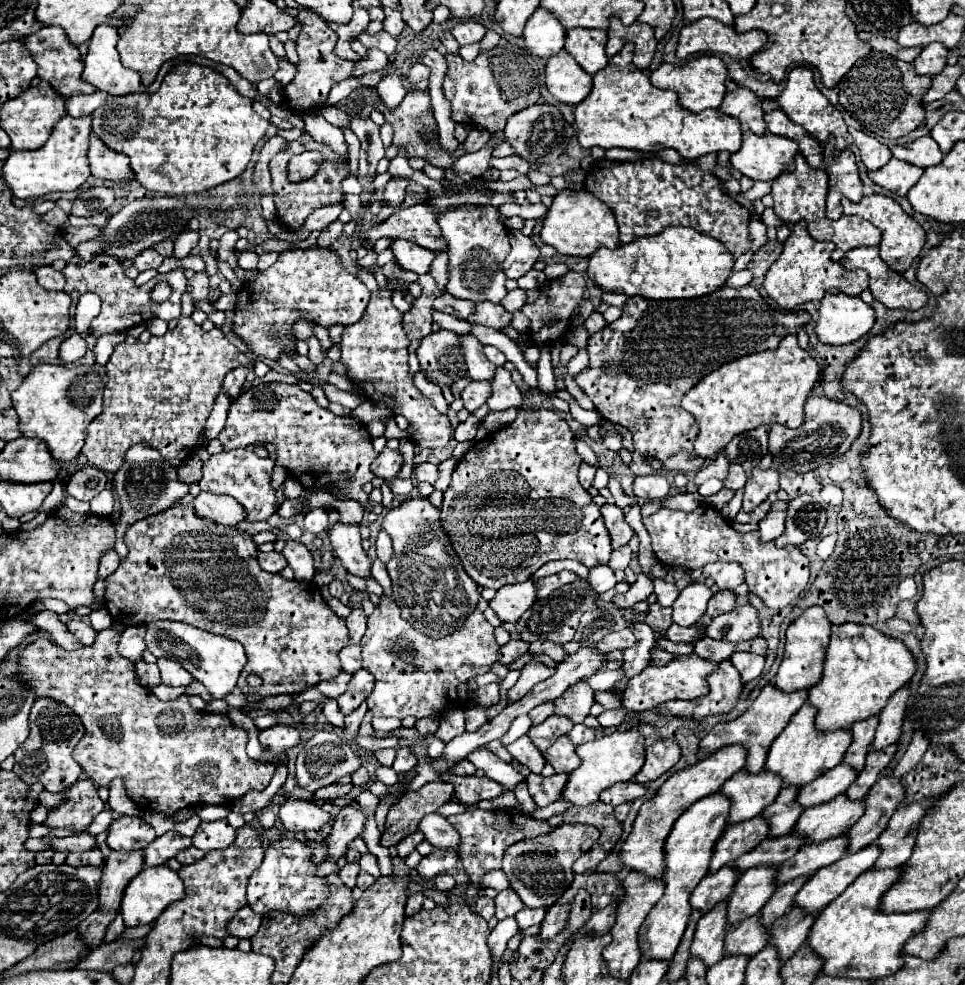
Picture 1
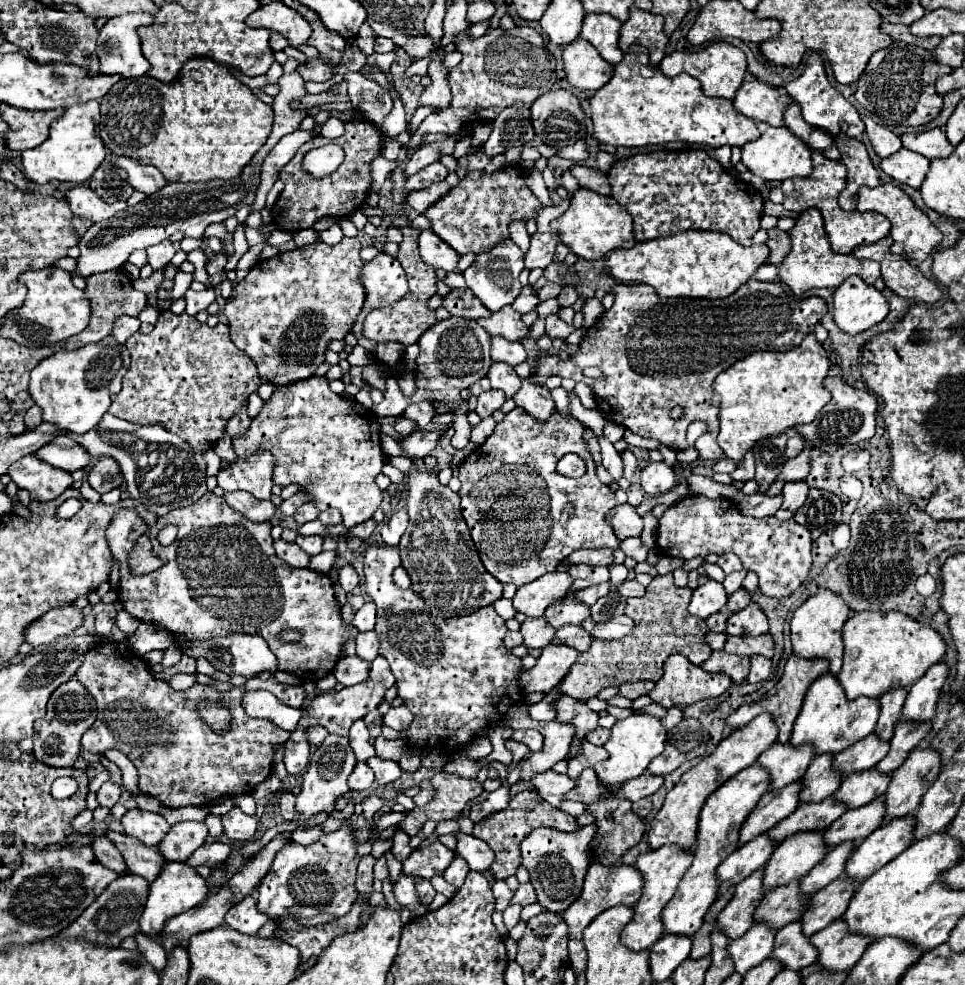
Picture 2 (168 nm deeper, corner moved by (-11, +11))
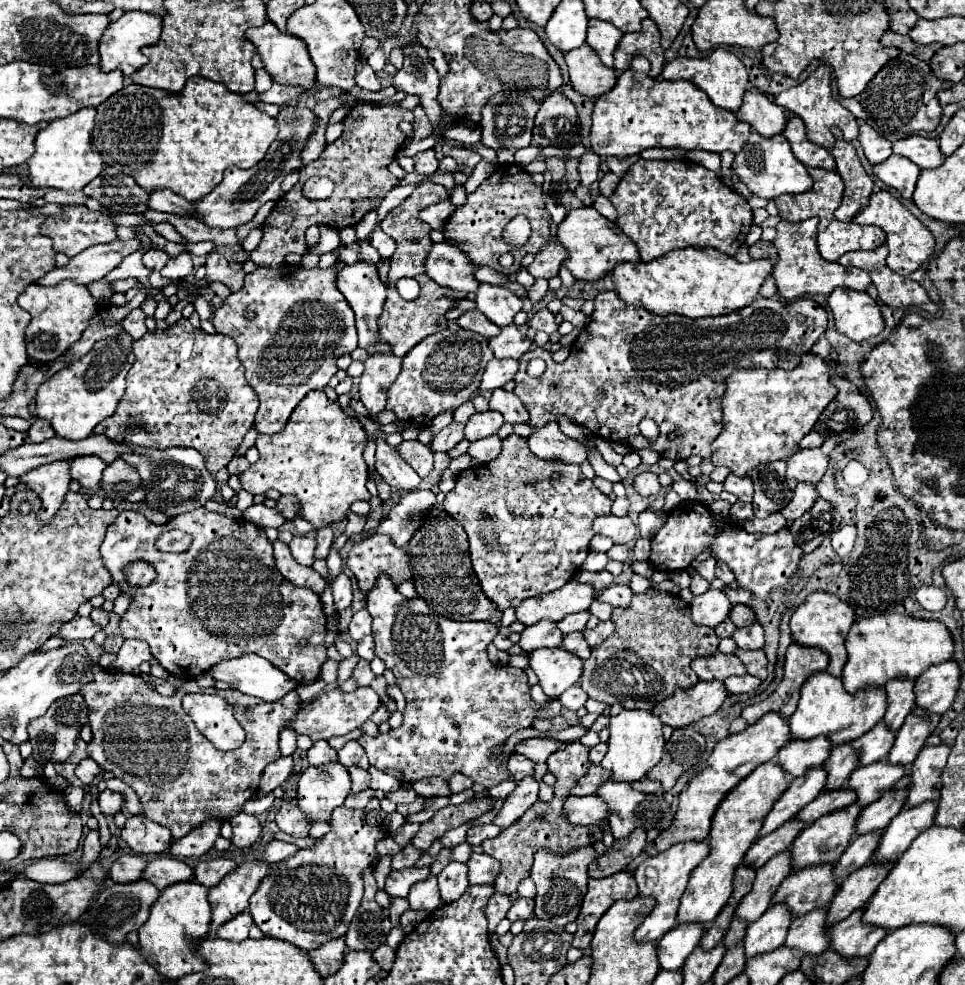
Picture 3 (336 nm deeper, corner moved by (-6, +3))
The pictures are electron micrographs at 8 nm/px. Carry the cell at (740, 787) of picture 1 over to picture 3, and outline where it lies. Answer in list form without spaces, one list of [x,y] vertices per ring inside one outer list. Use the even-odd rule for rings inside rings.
[[[816,737],[812,741],[788,741],[776,755],[778,765],[792,777],[802,777],[806,771],[816,769],[828,757],[830,745],[824,737]]]

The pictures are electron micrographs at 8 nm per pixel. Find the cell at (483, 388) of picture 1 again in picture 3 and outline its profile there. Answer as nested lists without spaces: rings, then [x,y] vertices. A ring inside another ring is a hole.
[[[488,409],[488,411],[484,411],[484,413],[474,413],[474,415],[470,417],[470,421],[466,423],[464,437],[470,439],[470,441],[488,437],[488,435],[496,433],[502,423],[504,423],[504,419],[500,417],[500,413],[496,413],[496,411],[492,411],[492,409]]]

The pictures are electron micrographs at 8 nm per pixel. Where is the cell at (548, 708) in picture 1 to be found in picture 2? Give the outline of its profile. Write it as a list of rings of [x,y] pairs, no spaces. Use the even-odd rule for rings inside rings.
[[[655,575],[647,585],[647,591],[639,599],[627,599],[625,615],[635,621],[635,627],[629,635],[617,641],[593,639],[591,647],[579,655],[577,663],[571,667],[567,677],[561,683],[561,689],[579,701],[595,697],[607,687],[619,687],[623,683],[635,681],[653,681],[657,683],[663,677],[663,663],[669,655],[681,653],[693,665],[701,665],[711,655],[711,647],[705,641],[709,627],[703,619],[693,617],[687,611],[691,601],[691,589],[677,587],[673,575]]]

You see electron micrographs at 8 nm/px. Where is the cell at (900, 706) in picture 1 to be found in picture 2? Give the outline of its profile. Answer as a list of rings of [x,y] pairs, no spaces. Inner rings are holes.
[[[939,661],[935,663],[913,687],[909,689],[907,701],[903,705],[903,721],[931,721],[935,717],[937,699],[941,687],[945,685],[949,675],[949,665]]]

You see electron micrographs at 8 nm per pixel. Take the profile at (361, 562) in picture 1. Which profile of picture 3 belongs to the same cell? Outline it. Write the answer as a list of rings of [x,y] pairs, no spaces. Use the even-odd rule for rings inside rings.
[[[380,573],[374,581],[374,587],[366,593],[366,609],[374,619],[372,637],[376,643],[376,657],[380,657],[386,663],[386,669],[396,675],[398,687],[406,697],[404,723],[398,729],[378,737],[364,735],[358,739],[370,759],[370,765],[382,769],[402,783],[412,783],[416,779],[434,775],[450,779],[450,775],[456,771],[468,775],[486,789],[504,781],[508,777],[508,769],[500,763],[500,757],[488,761],[490,753],[498,743],[504,743],[518,729],[530,727],[540,705],[532,701],[528,677],[522,669],[490,663],[486,647],[492,643],[498,627],[490,621],[462,623],[440,617],[432,613],[424,601],[404,599],[386,573]]]

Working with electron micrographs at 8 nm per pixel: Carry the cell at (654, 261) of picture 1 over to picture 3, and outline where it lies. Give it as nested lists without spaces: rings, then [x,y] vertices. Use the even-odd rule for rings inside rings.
[[[686,247],[672,249],[660,259],[648,263],[620,263],[612,269],[612,281],[618,297],[628,305],[640,305],[650,313],[668,315],[678,313],[692,319],[726,315],[756,299],[760,285],[772,271],[772,261],[752,259],[748,263],[738,263],[734,257],[724,257],[712,247]]]

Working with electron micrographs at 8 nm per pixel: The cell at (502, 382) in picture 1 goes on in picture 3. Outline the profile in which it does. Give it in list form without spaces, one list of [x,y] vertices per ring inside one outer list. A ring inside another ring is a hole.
[[[548,421],[544,427],[532,427],[532,435],[528,437],[530,451],[542,459],[560,459],[564,463],[584,463],[586,461],[586,447],[570,437],[566,437],[556,421]]]

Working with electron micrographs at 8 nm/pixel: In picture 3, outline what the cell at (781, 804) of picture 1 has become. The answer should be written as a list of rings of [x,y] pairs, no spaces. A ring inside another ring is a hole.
[[[840,745],[840,749],[830,751],[830,757],[824,761],[822,767],[828,773],[824,791],[842,789],[846,785],[850,773],[856,769],[856,753],[852,753],[850,745]]]

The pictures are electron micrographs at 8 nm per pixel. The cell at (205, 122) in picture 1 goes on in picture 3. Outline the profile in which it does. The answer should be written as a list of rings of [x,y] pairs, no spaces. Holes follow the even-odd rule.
[[[200,75],[188,79],[180,93],[168,93],[162,89],[130,83],[120,89],[120,93],[114,93],[112,97],[108,97],[108,101],[100,103],[96,109],[98,115],[96,127],[92,131],[92,143],[94,149],[102,155],[102,161],[134,177],[136,183],[148,193],[162,187],[188,201],[200,201],[202,197],[206,197],[222,181],[222,173],[226,167],[254,167],[266,155],[270,143],[278,135],[276,119],[268,117],[252,103],[244,101],[242,95],[228,91],[222,83],[204,79]]]

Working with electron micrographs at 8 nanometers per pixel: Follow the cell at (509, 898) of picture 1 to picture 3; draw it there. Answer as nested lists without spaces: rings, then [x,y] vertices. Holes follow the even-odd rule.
[[[516,899],[508,911],[508,919],[510,921],[516,921],[516,919],[528,919],[534,911],[534,899]]]

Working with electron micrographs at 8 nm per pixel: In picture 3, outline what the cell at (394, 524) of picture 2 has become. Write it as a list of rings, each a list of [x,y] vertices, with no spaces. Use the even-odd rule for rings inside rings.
[[[416,489],[406,493],[400,503],[396,503],[388,517],[378,525],[378,533],[388,535],[396,547],[404,547],[418,527],[418,513],[426,513],[436,503],[436,495],[430,489]]]

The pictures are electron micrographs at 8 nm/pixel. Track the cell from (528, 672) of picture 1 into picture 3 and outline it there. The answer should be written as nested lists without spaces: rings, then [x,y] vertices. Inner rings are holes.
[[[562,647],[536,649],[528,657],[530,657],[530,667],[540,679],[538,685],[550,699],[558,697],[568,687],[580,681],[584,661]]]

